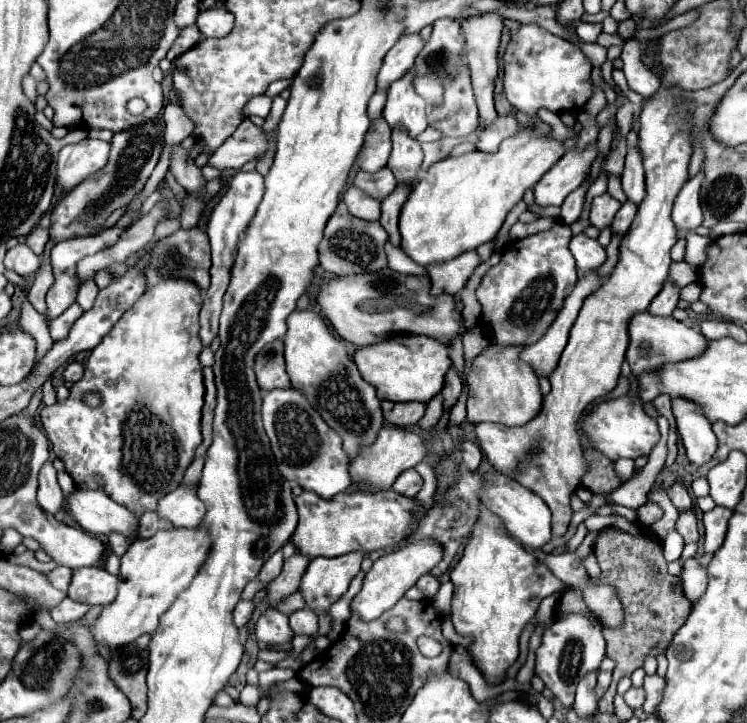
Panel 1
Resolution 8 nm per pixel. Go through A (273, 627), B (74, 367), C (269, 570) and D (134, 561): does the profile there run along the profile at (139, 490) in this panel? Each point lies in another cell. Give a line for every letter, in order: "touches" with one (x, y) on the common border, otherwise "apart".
A: apart
B: touches (82, 374)
C: apart
D: apart

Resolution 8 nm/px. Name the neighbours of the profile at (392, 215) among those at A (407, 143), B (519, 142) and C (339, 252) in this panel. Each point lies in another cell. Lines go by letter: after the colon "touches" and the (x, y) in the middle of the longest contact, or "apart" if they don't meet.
A: touches (404, 182)
B: touches (399, 216)
C: touches (384, 229)

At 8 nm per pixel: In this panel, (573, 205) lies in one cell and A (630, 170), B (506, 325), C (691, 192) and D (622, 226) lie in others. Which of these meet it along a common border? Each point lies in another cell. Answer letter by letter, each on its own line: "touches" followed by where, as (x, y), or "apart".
A: apart
B: touches (563, 222)
C: apart
D: apart

